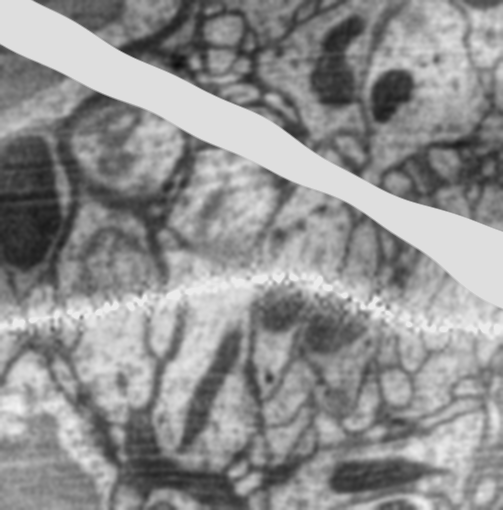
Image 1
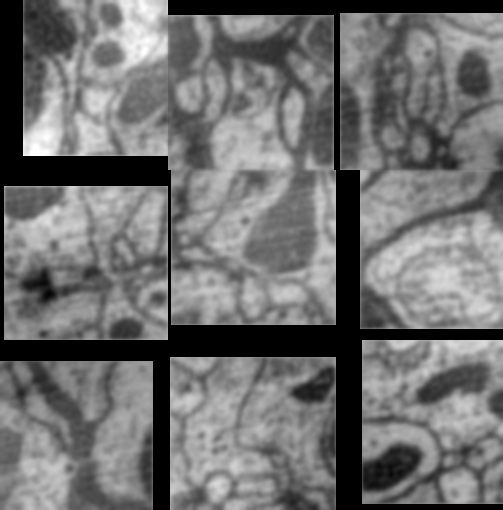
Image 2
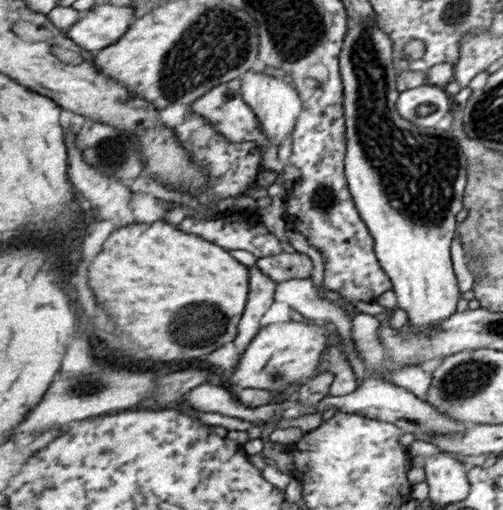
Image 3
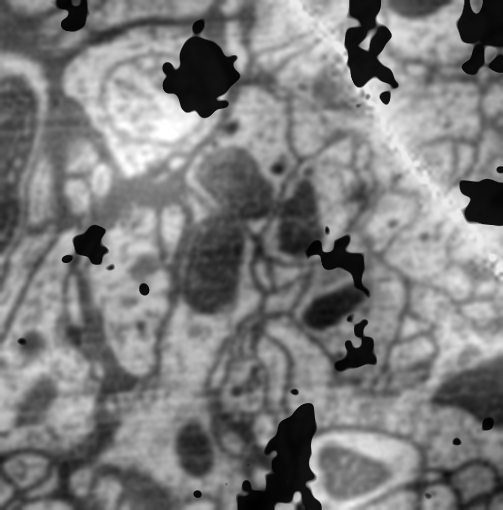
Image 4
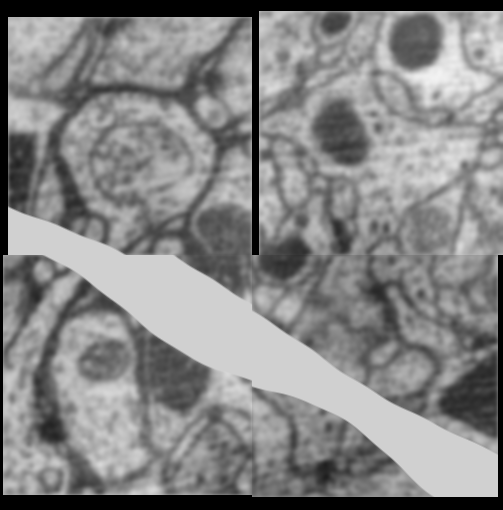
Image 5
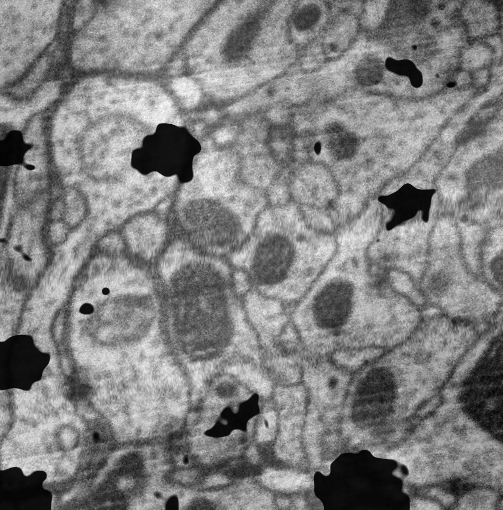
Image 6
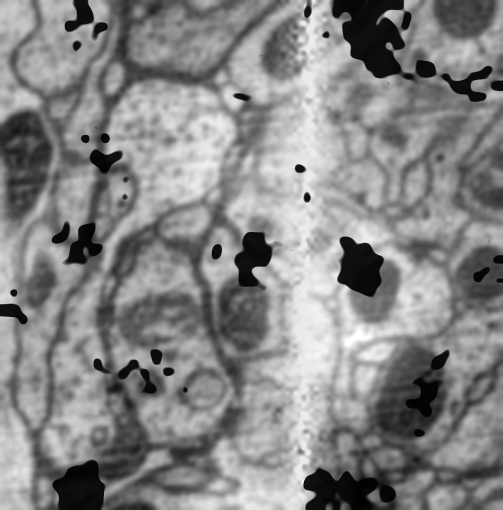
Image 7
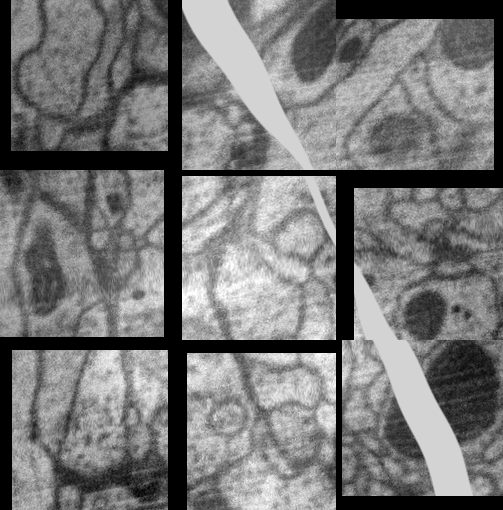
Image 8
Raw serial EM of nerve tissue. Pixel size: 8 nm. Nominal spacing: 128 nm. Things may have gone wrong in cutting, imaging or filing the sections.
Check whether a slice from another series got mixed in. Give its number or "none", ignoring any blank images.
3

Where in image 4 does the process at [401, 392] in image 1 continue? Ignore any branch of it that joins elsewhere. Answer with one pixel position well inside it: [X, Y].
[410, 354]

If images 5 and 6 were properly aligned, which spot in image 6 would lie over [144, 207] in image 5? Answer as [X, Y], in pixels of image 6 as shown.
[123, 194]

